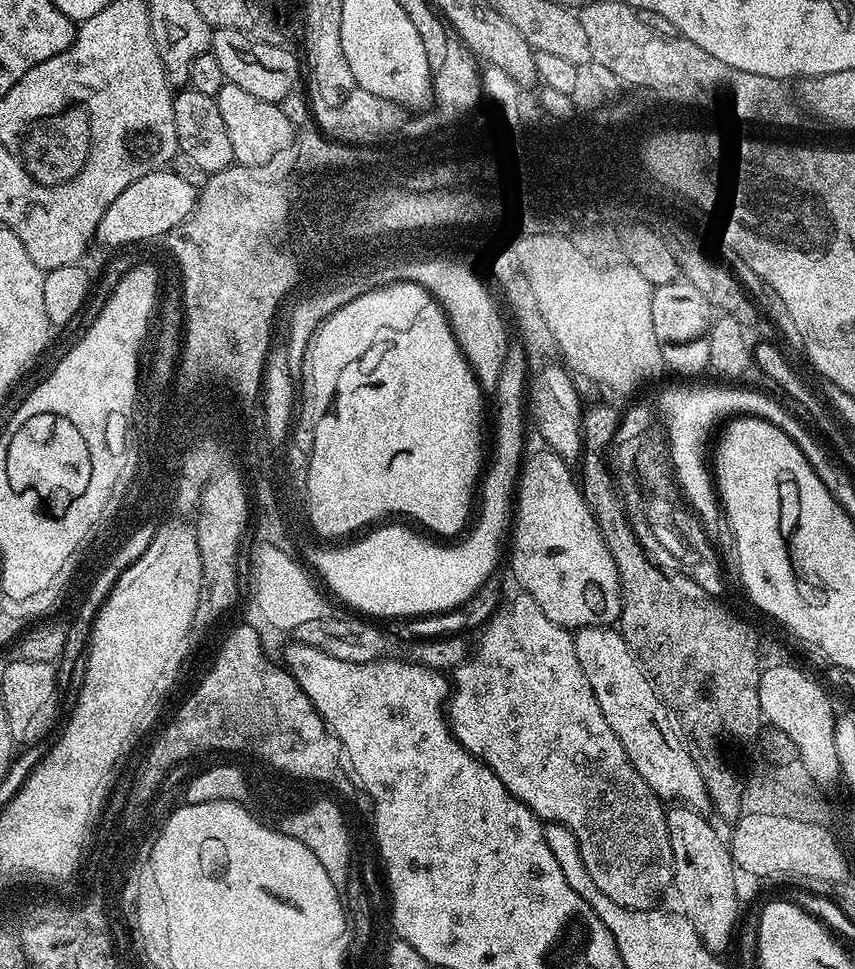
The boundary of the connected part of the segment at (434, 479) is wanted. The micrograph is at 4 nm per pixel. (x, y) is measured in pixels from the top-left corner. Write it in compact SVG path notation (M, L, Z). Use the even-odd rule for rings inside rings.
M435 300L433 304L428 304L428 308L424 308L424 312L420 312L420 320L416 320L416 324L412 324L412 328L408 328L408 332L400 332L400 336L396 336L396 340L392 340L392 344L380 344L380 348L372 348L372 352L368 352L368 356L364 356L364 360L360 360L360 364L352 364L352 368L348 368L348 372L344 372L344 376L340 376L340 400L336 400L336 412L332 412L332 416L328 416L328 420L320 420L318 422L317 429L314 430L313 452L308 461L308 486L312 495L312 513L308 515L308 519L311 527L316 532L320 531L324 536L344 536L347 532L352 532L355 528L360 528L363 524L368 524L371 520L376 520L379 516L386 515L387 512L401 512L404 516L413 516L418 523L425 524L430 531L437 532L440 536L452 536L448 538L459 537L465 531L464 523L468 520L468 511L471 508L473 511L474 508L472 491L475 488L477 491L478 481L482 476L482 468L480 472L480 396L482 397L482 389L476 380L476 374L472 371L463 352L461 352L460 343L456 341L456 335L453 334L452 327L448 325L448 315L441 308L440 303Z

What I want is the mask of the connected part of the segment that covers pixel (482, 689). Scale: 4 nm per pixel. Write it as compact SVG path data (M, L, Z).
M520 590L517 593L512 604L505 603L497 608L492 619L483 625L482 631L479 633L479 635L481 634L480 641L474 644L474 651L451 673L450 695L446 701L446 719L448 727L452 729L452 737L470 755L485 764L500 779L502 786L506 786L506 790L510 790L510 794L527 806L541 822L561 824L572 831L578 842L578 850L582 854L586 872L590 874L594 886L598 886L598 890L602 890L602 894L606 894L606 898L610 898L610 902L623 908L633 908L639 912L655 909L657 907L656 899L667 888L669 891L673 887L672 851L670 850L665 805L634 770L622 742L618 742L614 730L610 730L610 722L606 722L596 701L594 690L590 690L590 682L586 682L586 674L582 674L582 666L578 662L578 654L574 650L573 633L567 628L558 626L558 622L550 622L550 618L546 618L546 614L542 614L542 606L538 606L534 602L534 598L530 598L528 592Z

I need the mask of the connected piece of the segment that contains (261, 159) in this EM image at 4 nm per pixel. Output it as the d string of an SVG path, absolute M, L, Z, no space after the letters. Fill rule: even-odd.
M224 83L222 90L216 95L216 105L222 113L222 122L226 125L226 134L230 134L230 146L234 146L233 161L237 164L244 164L247 167L264 164L276 151L282 150L294 137L294 125L286 114L282 114L279 103L271 104L262 98L254 98L254 94L242 90L242 86Z

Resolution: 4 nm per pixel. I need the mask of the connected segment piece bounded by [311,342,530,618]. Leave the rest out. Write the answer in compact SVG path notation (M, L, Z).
M509 343L506 358L502 362L502 374L498 374L498 386L494 393L496 457L492 460L492 469L489 472L487 469L482 480L484 497L481 500L479 497L478 500L480 521L477 522L476 529L472 533L469 531L459 542L449 543L452 544L449 548L443 548L440 544L431 544L430 541L415 536L408 528L380 528L377 532L362 537L349 548L340 548L337 552L320 552L313 558L311 567L316 567L320 571L319 579L324 579L332 587L333 597L336 595L338 599L345 600L350 607L360 611L357 613L368 618L419 618L425 614L459 608L497 571L500 539L503 536L505 539L506 529L510 524L514 493L518 487L518 473L526 452L524 420L526 424L526 385L530 380L528 370L530 371L530 363L522 344Z

